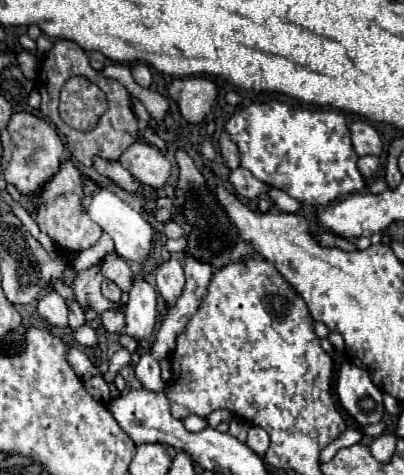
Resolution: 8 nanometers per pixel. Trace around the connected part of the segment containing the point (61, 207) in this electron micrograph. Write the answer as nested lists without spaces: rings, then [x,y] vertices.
[[[71,160],[63,162],[59,174],[55,174],[55,178],[43,188],[43,192],[39,196],[37,210],[31,214],[33,220],[39,224],[39,228],[43,232],[47,232],[61,248],[69,248],[69,250],[75,250],[75,252],[87,250],[103,234],[101,226],[91,222],[91,218],[85,214],[85,210],[81,206],[81,198],[83,198],[81,176],[83,174],[79,172],[79,168]]]

